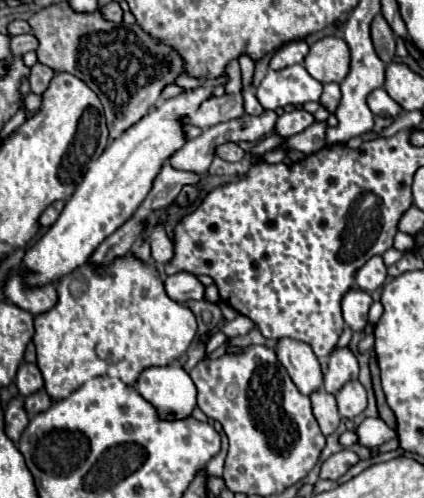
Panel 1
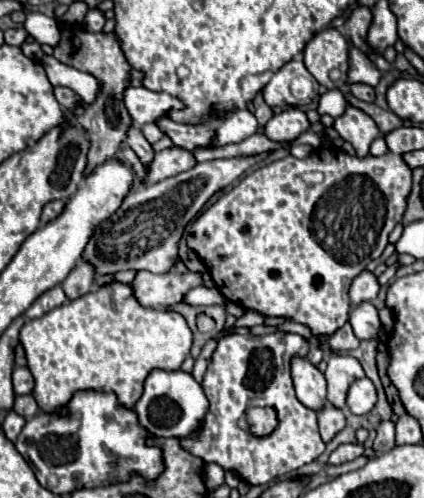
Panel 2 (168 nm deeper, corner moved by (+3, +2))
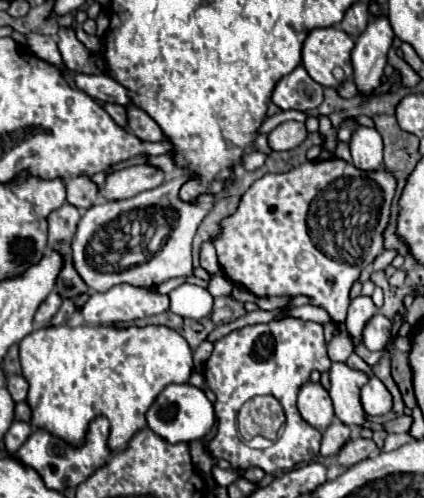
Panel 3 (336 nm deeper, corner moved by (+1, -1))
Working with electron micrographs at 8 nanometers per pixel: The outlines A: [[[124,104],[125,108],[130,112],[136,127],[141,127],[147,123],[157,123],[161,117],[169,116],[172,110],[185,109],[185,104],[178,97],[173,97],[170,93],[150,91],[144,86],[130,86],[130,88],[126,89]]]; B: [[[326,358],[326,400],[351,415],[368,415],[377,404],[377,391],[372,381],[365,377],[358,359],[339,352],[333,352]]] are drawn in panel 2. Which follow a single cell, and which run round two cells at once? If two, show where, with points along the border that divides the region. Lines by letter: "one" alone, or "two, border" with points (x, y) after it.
A: one
B: two, border (364, 377), (357, 378), (347, 389), (345, 397), (347, 410)

